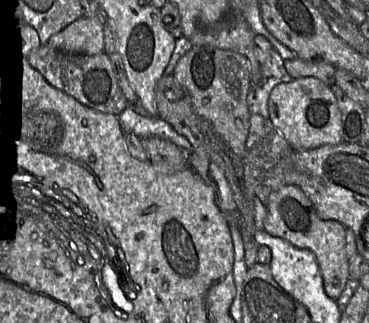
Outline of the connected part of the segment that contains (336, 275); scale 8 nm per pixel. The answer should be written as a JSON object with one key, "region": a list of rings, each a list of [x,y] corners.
{"region":[[[285,185],[272,193],[267,203],[264,231],[280,237],[292,245],[314,253],[323,279],[325,293],[337,301],[349,276],[349,259],[346,256],[346,228],[335,220],[323,220],[316,214],[311,200],[299,186]]]}

